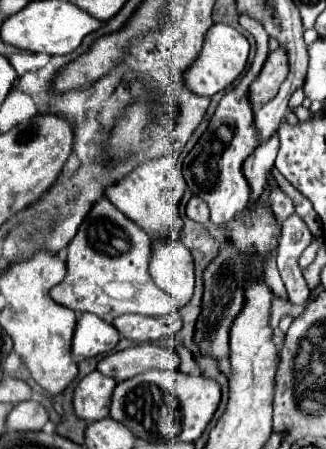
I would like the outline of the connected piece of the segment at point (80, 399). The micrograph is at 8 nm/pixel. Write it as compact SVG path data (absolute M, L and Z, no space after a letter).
M98 370L84 376L74 390L76 414L86 422L106 418L110 414L110 402L112 402L114 388L116 388L116 380L104 376Z

